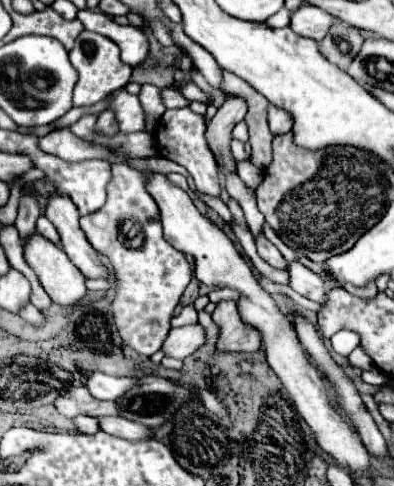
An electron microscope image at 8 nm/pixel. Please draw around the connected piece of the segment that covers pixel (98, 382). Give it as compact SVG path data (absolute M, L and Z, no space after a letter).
M92 372L86 386L98 400L118 400L126 394L126 390L130 390L130 386L138 386L138 378L116 378L102 372Z

